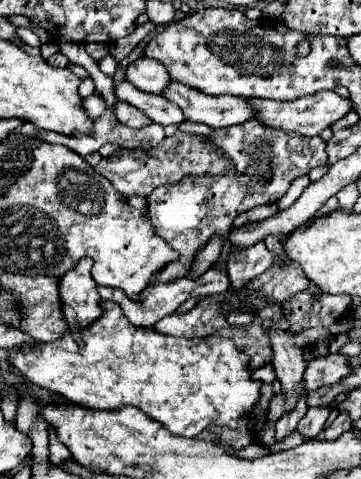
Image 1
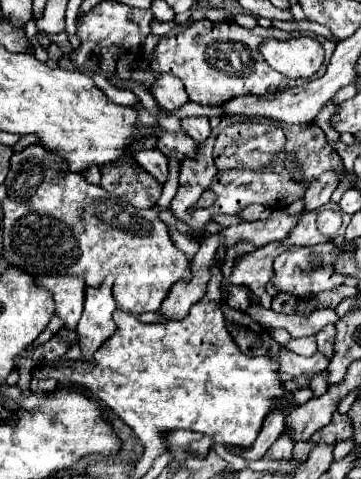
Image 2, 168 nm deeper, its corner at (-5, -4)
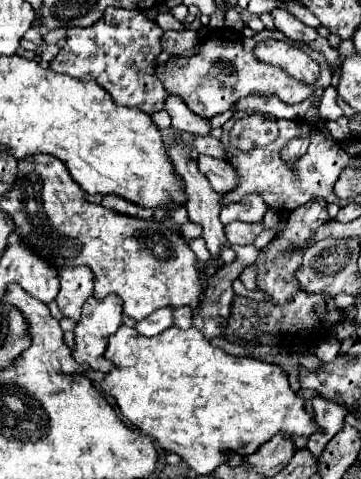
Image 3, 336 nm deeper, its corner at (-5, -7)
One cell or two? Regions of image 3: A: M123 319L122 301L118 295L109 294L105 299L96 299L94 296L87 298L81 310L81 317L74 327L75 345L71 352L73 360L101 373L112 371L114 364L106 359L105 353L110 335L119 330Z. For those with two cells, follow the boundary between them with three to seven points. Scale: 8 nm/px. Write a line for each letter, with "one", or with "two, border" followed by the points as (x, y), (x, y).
A: one

